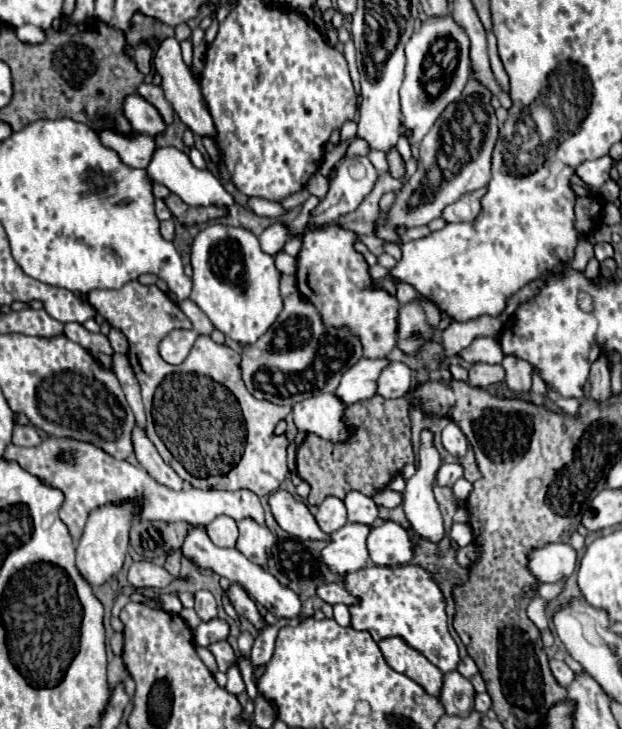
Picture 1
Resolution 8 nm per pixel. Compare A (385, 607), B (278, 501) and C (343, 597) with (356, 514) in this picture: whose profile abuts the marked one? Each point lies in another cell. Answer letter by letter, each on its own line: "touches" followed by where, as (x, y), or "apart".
A: apart
B: apart
C: apart

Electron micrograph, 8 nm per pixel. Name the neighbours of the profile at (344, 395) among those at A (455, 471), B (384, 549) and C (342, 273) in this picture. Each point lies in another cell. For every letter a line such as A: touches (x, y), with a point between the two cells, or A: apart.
A: apart
B: apart
C: touches (374, 358)

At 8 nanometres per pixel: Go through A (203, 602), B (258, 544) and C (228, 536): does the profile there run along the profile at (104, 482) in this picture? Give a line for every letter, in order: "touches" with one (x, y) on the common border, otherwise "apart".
A: apart
B: touches (252, 519)
C: touches (222, 515)

